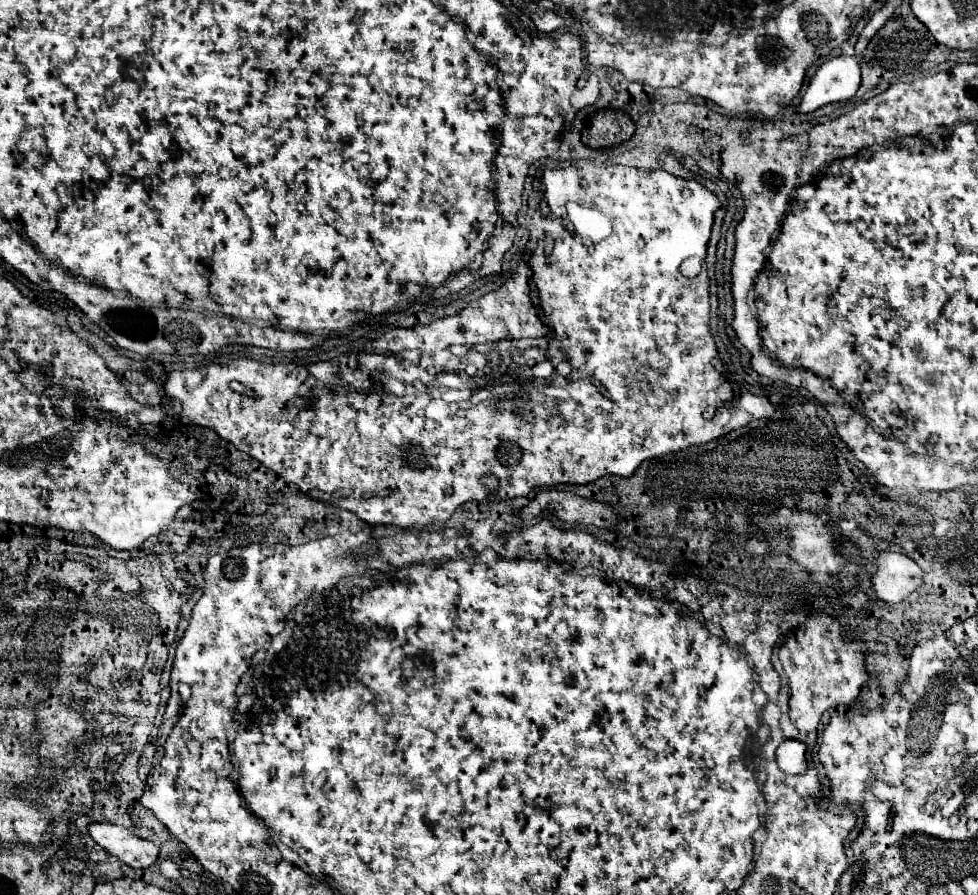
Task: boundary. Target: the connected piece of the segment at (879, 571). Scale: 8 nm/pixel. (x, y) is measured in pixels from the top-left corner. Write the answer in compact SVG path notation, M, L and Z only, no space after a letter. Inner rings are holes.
M880 552L875 557L876 572L872 576L872 588L876 596L884 602L902 602L908 594L912 594L920 584L922 584L922 570L914 560L910 560L904 554L896 552Z

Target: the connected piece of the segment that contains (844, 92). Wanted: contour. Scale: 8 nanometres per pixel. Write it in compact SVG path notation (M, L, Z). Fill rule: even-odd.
M858 56L832 58L824 62L810 78L806 94L796 112L814 112L826 104L848 100L860 88L861 71Z

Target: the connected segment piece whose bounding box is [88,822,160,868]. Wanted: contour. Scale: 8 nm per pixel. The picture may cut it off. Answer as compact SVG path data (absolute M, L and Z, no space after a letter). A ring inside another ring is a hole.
M96 822L90 824L88 830L100 848L120 858L130 868L150 868L160 856L160 850L154 842L138 838L124 826Z

